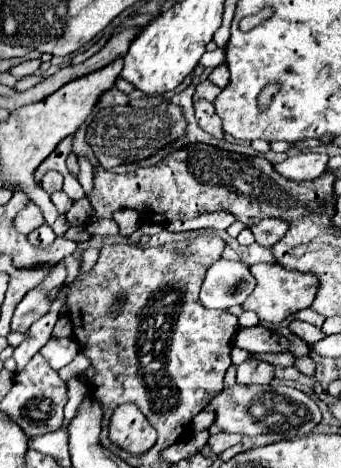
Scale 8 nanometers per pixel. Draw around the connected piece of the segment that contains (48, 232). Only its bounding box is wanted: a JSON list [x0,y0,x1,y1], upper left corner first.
[27,224,57,244]

